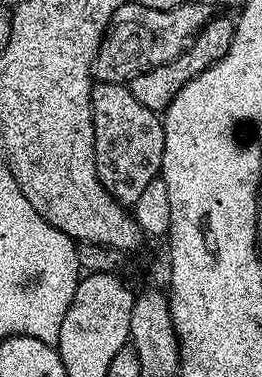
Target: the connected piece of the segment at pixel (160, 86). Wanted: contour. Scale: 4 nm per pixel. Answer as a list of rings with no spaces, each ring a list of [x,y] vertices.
[[[218,16],[208,20],[207,25],[195,35],[194,40],[188,44],[187,49],[180,56],[161,66],[145,70],[129,81],[133,98],[137,98],[137,102],[141,102],[141,106],[145,106],[145,110],[153,110],[156,114],[166,112],[169,102],[177,96],[177,90],[181,90],[181,86],[185,86],[185,82],[197,78],[197,74],[209,70],[209,66],[213,66],[217,62],[221,62],[221,58],[225,58],[225,54],[229,52],[229,46],[233,46],[235,20],[232,17]]]

